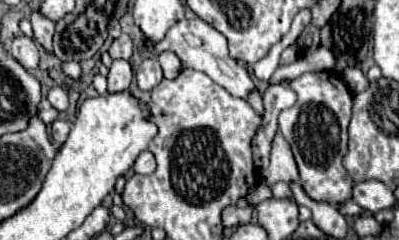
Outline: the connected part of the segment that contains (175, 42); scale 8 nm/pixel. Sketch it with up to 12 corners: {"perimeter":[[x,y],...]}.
{"perimeter":[[199,17],[141,49],[175,53],[239,99],[257,91],[253,75],[229,57],[225,35]]}

